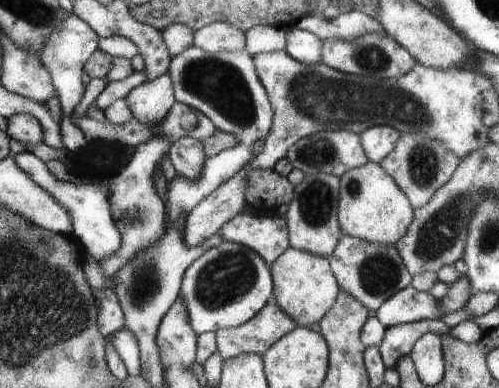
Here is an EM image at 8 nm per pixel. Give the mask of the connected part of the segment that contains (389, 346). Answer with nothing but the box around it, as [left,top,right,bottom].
[379,320,450,369]

